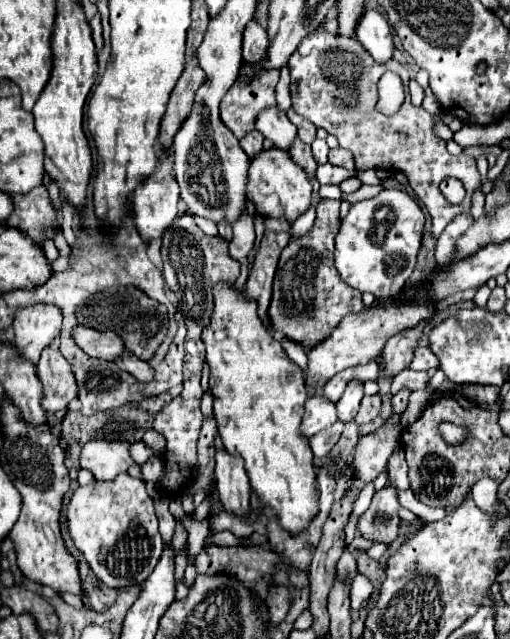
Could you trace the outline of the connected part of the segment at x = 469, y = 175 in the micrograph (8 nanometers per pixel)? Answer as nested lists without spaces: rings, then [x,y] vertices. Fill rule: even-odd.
[[[322,20],[320,28],[308,34],[298,50],[290,56],[288,70],[290,70],[290,94],[292,94],[292,108],[308,118],[318,128],[324,128],[328,134],[336,136],[340,146],[350,150],[356,160],[356,170],[368,168],[386,168],[386,170],[402,170],[420,198],[420,202],[428,208],[432,216],[432,232],[438,234],[462,212],[470,210],[470,200],[474,190],[480,186],[480,172],[476,168],[476,160],[472,156],[452,156],[446,150],[446,142],[440,140],[434,132],[434,116],[428,114],[424,108],[416,108],[410,102],[406,90],[406,102],[402,104],[396,116],[384,116],[376,112],[376,84],[386,70],[394,70],[400,78],[404,88],[408,86],[408,72],[396,60],[388,60],[384,64],[374,62],[374,58],[366,52],[366,48],[356,38],[342,38],[328,34],[324,30],[326,20]],[[342,98],[352,104],[350,112],[340,112],[334,102]],[[444,178],[462,180],[466,188],[466,196],[458,204],[450,204],[444,194],[440,192],[440,182]]]

